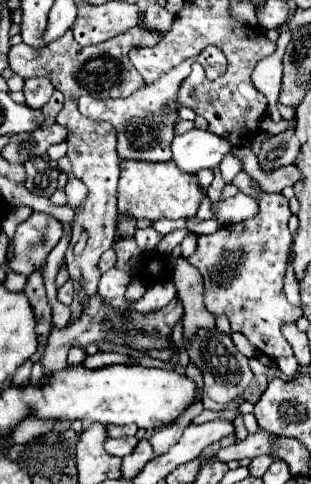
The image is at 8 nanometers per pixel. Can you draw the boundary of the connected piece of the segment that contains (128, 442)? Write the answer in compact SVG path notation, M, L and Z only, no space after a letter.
M108 437L108 439L104 441L104 449L106 449L110 455L124 457L124 455L128 455L128 453L136 447L136 443L138 443L136 437L118 437L118 439Z

